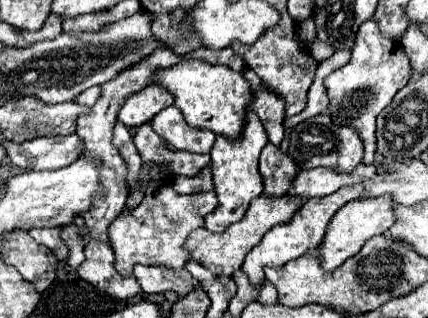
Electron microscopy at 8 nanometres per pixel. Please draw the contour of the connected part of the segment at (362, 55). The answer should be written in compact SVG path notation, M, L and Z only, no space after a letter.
M371 18L361 24L355 46L351 52L351 60L329 74L325 78L325 88L329 92L329 110L335 124L349 124L357 128L361 138L365 140L365 164L375 164L375 152L377 152L377 138L375 138L375 118L379 112L393 100L393 96L409 82L411 68L409 68L409 56L405 56L405 50L401 44L393 38L385 38L379 32L379 24Z

